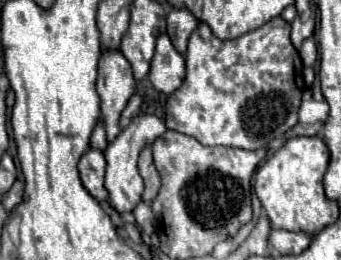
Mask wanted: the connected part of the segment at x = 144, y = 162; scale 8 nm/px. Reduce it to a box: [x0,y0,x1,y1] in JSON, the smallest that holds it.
[138,143,160,201]

